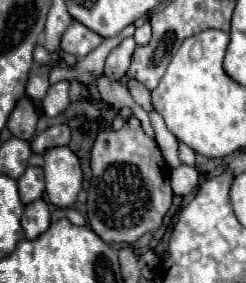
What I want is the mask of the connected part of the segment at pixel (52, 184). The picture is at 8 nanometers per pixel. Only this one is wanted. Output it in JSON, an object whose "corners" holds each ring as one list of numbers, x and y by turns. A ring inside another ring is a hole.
{"corners":[[57,147,45,153,45,185,47,185,47,197,55,207,67,209,77,201,77,193,81,191,81,167,79,167,79,159,77,155,69,149,69,147]]}

